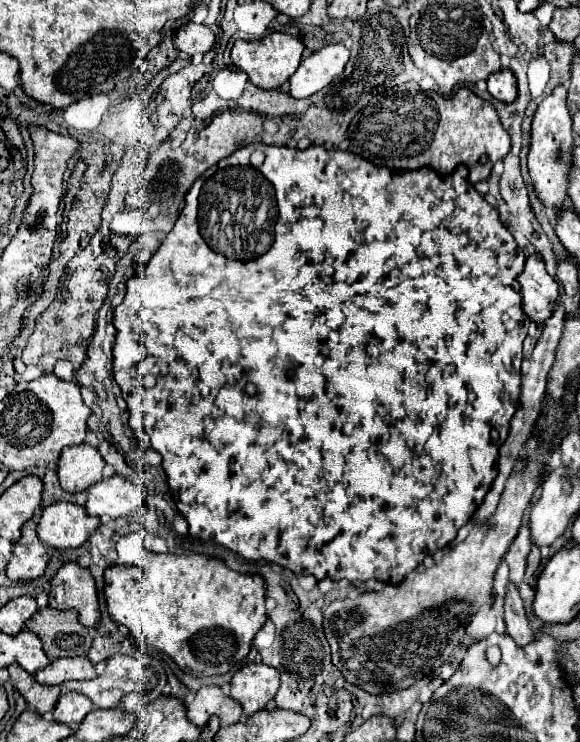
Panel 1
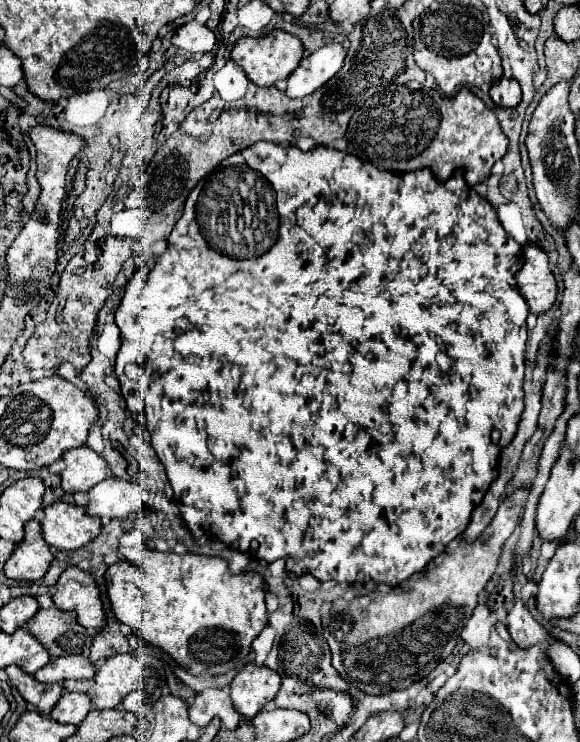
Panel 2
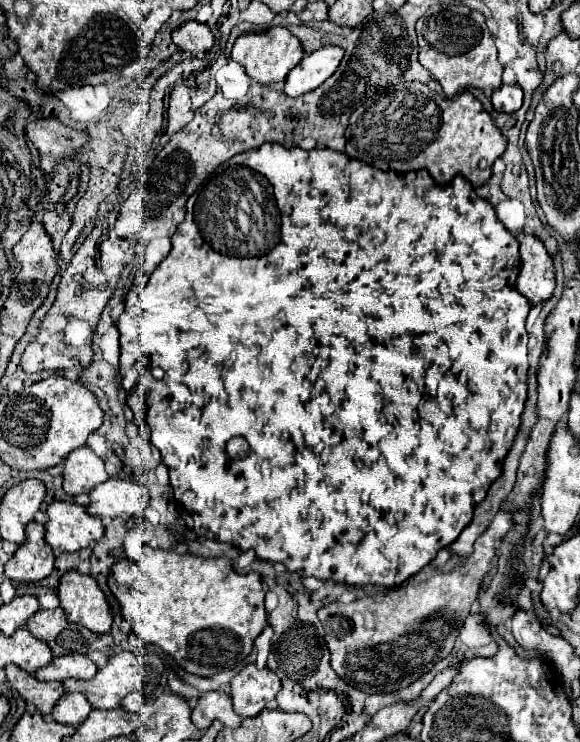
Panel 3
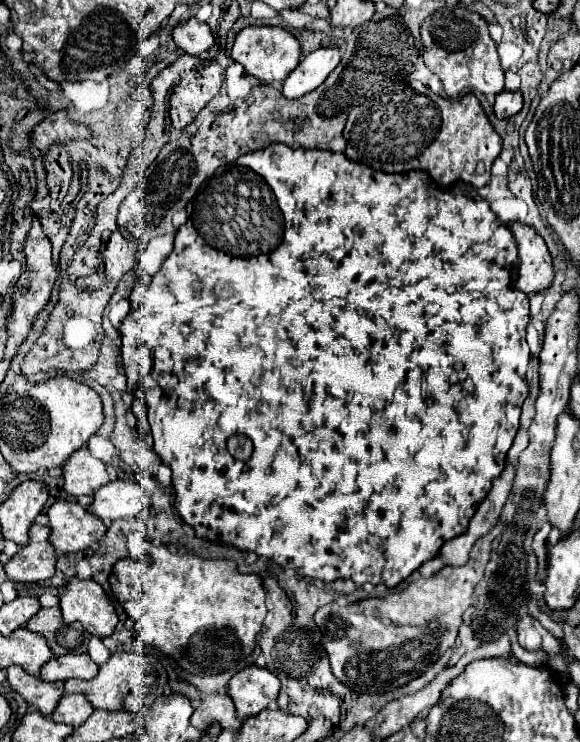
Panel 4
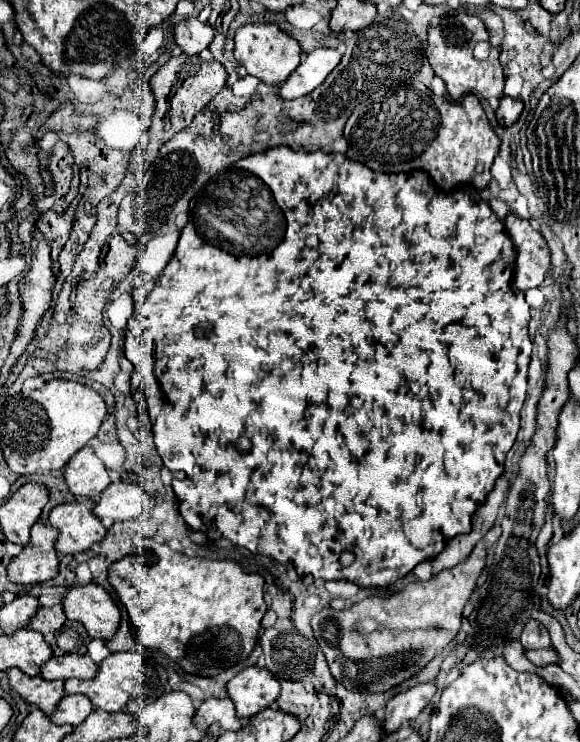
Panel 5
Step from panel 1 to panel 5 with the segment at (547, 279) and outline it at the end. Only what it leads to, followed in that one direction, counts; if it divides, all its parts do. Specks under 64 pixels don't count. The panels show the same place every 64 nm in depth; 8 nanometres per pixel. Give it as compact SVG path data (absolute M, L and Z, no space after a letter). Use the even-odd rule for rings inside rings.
M508 216L504 224L518 254L514 278L516 288L538 288L546 280L546 272L550 268L550 250L546 246L546 240L530 226L528 220L522 220L518 216Z

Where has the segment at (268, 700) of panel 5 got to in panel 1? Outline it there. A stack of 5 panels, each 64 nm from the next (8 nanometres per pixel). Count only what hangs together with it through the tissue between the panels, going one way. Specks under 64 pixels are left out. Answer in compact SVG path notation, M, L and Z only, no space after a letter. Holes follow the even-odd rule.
M250 662L232 676L230 696L242 704L246 716L252 716L266 708L266 704L276 696L278 686L280 674L276 668Z

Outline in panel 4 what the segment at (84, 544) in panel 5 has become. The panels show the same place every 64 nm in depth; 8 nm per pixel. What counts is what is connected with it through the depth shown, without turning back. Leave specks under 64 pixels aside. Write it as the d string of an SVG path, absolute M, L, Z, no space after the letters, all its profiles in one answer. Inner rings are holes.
M58 500L50 506L48 516L50 542L62 554L86 550L92 542L98 542L106 534L106 526L102 524L102 520L92 516L78 502Z

